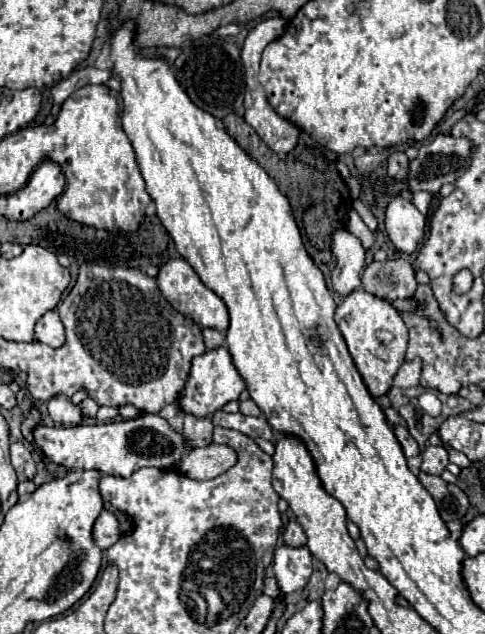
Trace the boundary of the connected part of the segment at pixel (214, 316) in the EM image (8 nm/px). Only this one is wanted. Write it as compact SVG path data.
M176 258L176 260L168 260L158 276L156 276L156 282L158 282L158 288L162 292L162 296L172 304L174 310L180 310L180 314L192 318L198 326L202 328L214 328L214 330L220 330L224 332L228 328L228 310L226 310L226 304L210 290L202 284L202 280L198 278L198 274L192 270L192 266L184 260L184 258Z

